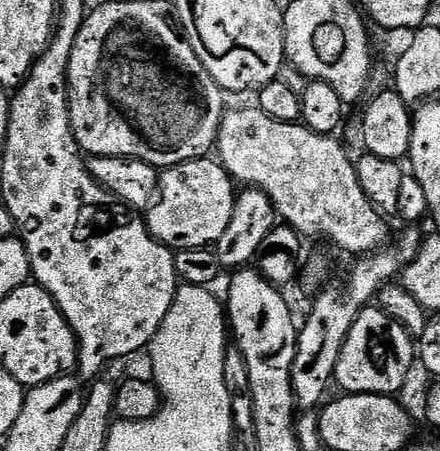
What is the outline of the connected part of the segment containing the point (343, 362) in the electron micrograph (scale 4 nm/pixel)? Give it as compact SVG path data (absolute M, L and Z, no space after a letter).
M370 304L353 321L351 332L347 332L347 340L339 352L335 382L347 394L397 396L409 378L413 362L415 366L414 339L395 319Z

